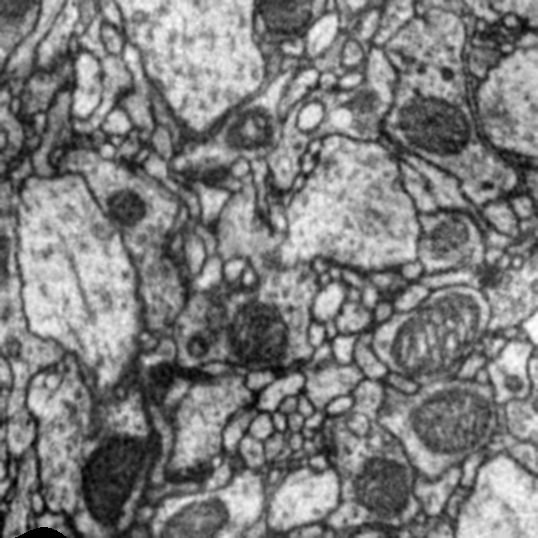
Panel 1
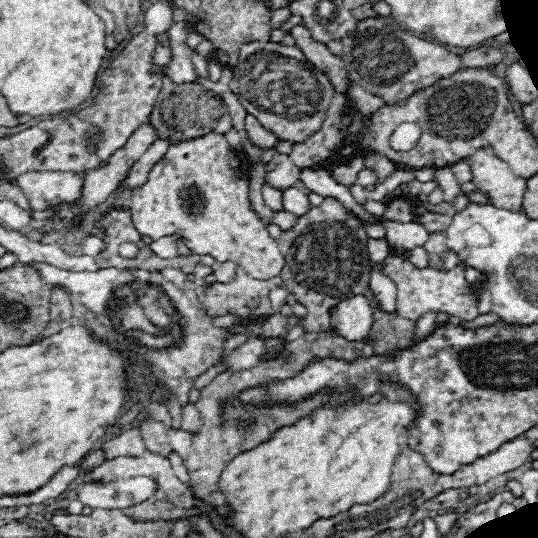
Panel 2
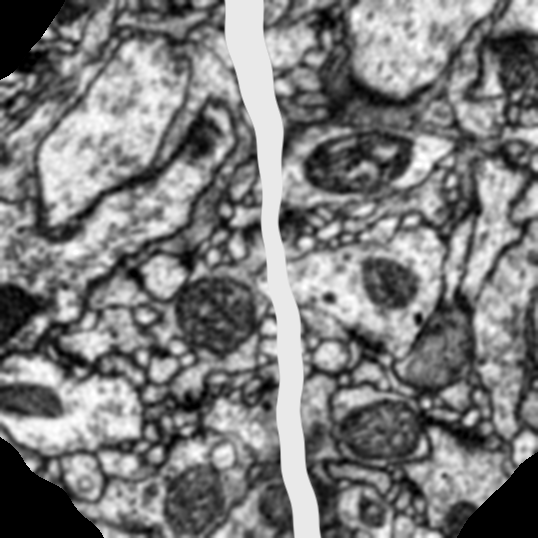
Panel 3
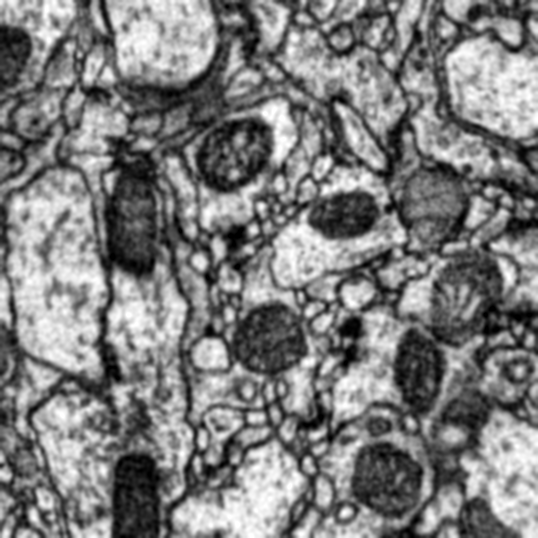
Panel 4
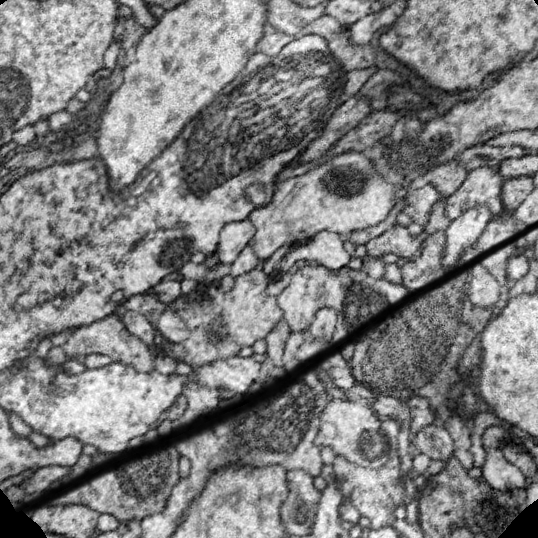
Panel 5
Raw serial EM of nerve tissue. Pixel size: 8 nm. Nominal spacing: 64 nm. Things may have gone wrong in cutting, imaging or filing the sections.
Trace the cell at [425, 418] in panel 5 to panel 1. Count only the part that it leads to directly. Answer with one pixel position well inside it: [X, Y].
[524, 207]

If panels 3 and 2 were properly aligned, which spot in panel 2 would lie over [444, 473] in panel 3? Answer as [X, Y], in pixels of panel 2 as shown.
[239, 9]

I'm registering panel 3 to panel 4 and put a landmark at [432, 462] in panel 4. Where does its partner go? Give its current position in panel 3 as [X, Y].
[230, 516]

